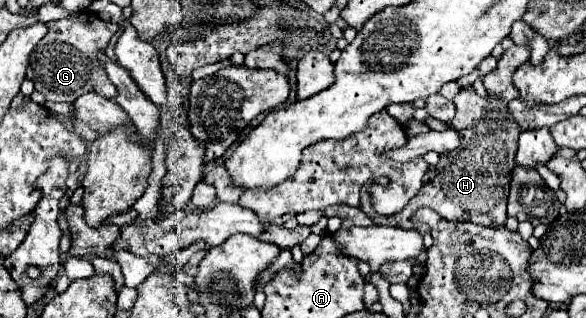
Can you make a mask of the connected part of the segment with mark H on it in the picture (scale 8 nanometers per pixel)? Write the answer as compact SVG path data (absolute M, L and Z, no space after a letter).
M464 88L454 96L456 114L446 126L460 132L460 146L454 152L442 154L436 164L436 176L428 182L422 192L418 192L406 208L394 220L410 218L418 208L430 206L442 218L450 222L474 222L482 226L504 226L506 224L506 204L510 192L510 176L516 166L514 156L518 150L520 128L508 114L504 102L490 102L480 98L474 88Z

